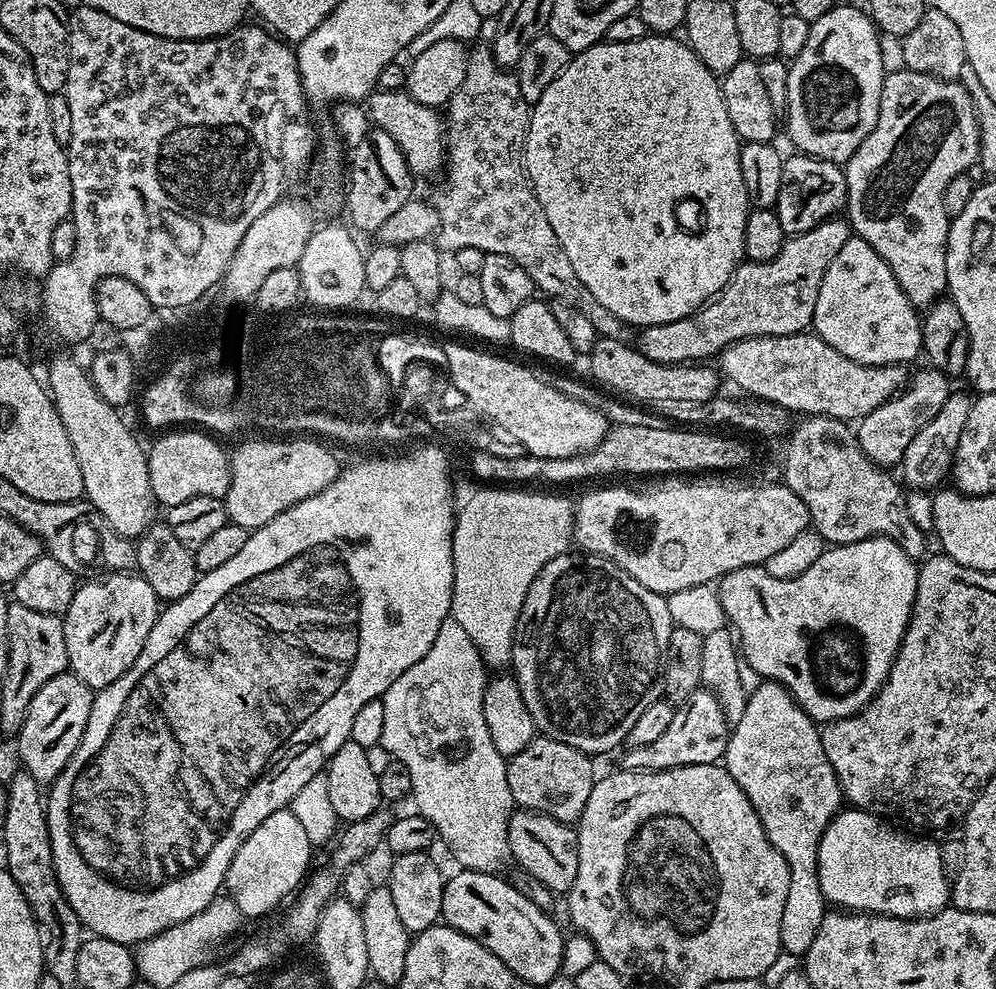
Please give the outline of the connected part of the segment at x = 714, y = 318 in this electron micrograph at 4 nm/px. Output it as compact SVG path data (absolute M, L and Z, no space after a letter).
M832 230L814 232L809 236L793 240L785 239L782 250L778 250L778 254L770 262L748 260L737 264L736 269L732 271L732 277L728 280L728 285L692 316L671 320L665 324L652 324L649 328L640 328L638 332L640 337L634 340L635 347L640 349L640 353L645 358L659 364L690 364L711 361L708 359L711 356L712 359L719 357L720 351L726 346L746 338L789 336L795 332L803 332L811 325L814 302L824 272L839 249L840 241L837 233L832 233Z

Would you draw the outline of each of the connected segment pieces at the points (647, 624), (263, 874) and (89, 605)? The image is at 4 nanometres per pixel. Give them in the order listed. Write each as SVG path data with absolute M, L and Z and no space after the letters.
M569 550L546 562L546 566L538 570L534 582L530 582L530 590L526 590L526 598L522 602L520 617L516 623L510 665L511 675L515 676L518 682L518 690L522 690L522 702L526 702L530 718L534 718L537 733L554 738L558 742L566 742L566 746L574 746L589 754L608 752L611 748L618 747L620 743L623 745L627 741L630 726L638 722L642 710L646 710L650 702L658 699L658 681L662 676L666 646L670 642L673 627L667 599L661 593L642 586L638 578L626 574L626 570L618 567L613 560L607 560L604 556L594 556L583 550Z
M283 808L270 814L270 818L266 818L266 822L250 833L246 842L242 842L238 854L234 854L234 862L230 862L230 870L224 879L227 899L244 918L264 916L274 911L305 883L310 872L308 863L312 860L312 852L314 846L310 838L306 838L302 822L294 818L291 810Z
M117 572L103 578L92 578L84 583L77 587L68 611L62 617L66 634L66 654L70 671L82 678L88 688L99 690L122 678L122 674L126 674L126 670L134 666L138 654L142 654L142 646L146 646L146 638L156 617L162 611L162 602L154 594L154 590L150 590L150 582L146 582L139 574Z

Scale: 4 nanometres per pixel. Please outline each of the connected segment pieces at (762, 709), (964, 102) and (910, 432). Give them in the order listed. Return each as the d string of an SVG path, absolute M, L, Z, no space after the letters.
M765 679L756 689L751 689L745 702L745 713L731 729L722 764L728 769L734 782L742 786L746 798L750 798L752 809L758 814L766 830L766 838L770 838L772 845L786 858L786 866L790 870L790 890L786 898L786 910L782 910L780 947L785 953L803 957L810 942L814 942L814 934L826 908L816 873L818 845L826 826L842 808L840 780L834 774L834 766L830 766L826 758L826 750L822 750L820 728L782 685Z
M898 68L898 71L896 69L889 71L883 80L882 98L878 106L878 114L874 118L870 130L866 130L864 137L851 148L847 156L843 157L842 163L846 174L846 186L848 187L847 223L852 223L851 231L859 240L867 242L868 245L874 246L874 250L878 250L880 257L890 266L898 286L908 295L908 301L917 310L927 309L928 305L936 303L948 291L946 274L947 242L945 240L946 217L943 210L940 209L940 191L948 178L954 178L966 172L969 166L979 159L979 152L979 124L972 97L963 85L959 81L954 83L934 81L931 77L925 77L923 74L905 68Z
M924 366L921 372L913 371L910 376L910 386L892 397L884 404L879 404L870 414L866 414L855 425L854 435L866 459L877 466L899 465L907 444L922 426L940 410L950 393L949 377L938 369Z

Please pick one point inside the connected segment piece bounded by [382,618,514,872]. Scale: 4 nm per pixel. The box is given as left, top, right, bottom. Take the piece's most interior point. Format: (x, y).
(435, 722)

